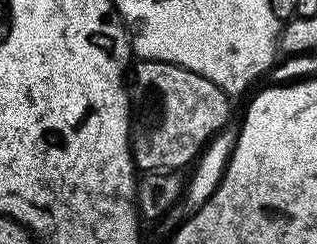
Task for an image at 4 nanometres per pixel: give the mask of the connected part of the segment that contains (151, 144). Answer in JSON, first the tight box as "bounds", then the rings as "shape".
{"bounds":[130,61,229,171],"shape":[[[165,61],[135,62],[130,73],[130,116],[132,119],[132,160],[140,171],[180,171],[183,165],[191,166],[201,156],[202,150],[229,124],[229,94],[210,83],[194,71],[186,71],[174,63]]]}

